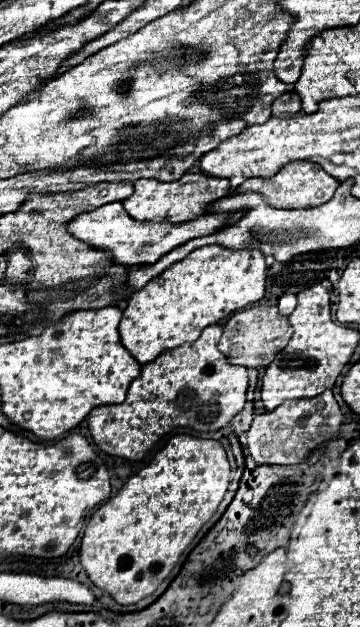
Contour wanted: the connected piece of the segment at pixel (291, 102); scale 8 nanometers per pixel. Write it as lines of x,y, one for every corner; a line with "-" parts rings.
287,92
273,102
273,116
291,118
301,112
301,98
295,92

